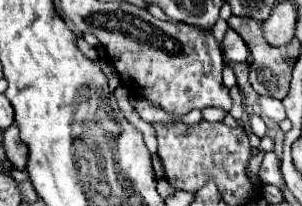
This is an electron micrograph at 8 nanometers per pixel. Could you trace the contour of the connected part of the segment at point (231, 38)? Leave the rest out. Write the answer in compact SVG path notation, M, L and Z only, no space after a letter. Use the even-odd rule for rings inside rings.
M233 29L227 31L223 43L221 43L221 49L223 49L223 55L225 59L229 59L231 63L239 63L239 61L245 61L249 57L249 47L247 43L241 39L239 33L235 33Z

